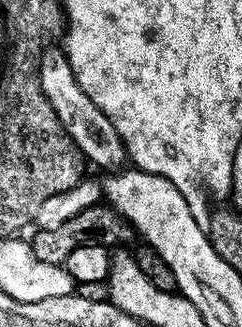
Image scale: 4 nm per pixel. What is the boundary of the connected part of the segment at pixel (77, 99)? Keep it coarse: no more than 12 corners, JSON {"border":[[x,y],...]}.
{"border":[[45,51],[40,85],[89,165],[120,170],[114,122],[78,86],[63,51]]}

